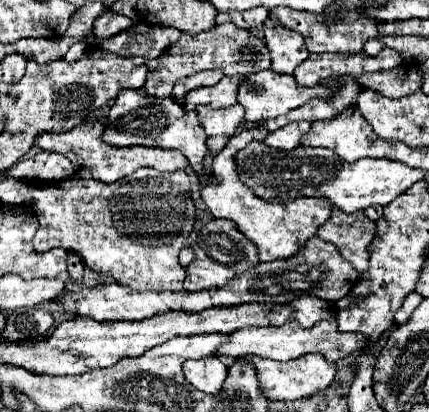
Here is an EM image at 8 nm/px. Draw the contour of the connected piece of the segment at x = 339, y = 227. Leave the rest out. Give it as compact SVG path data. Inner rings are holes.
M333 206L331 218L317 232L321 238L337 244L347 262L357 266L359 272L365 272L367 266L367 246L375 234L375 222L369 220L363 212L345 214Z

